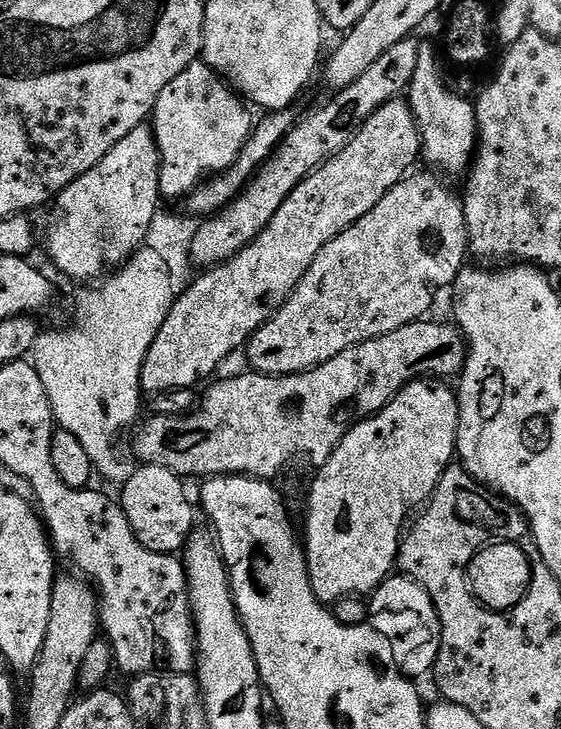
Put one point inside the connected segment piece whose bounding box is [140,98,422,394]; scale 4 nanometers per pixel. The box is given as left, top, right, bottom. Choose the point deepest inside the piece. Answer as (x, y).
(226, 305)

